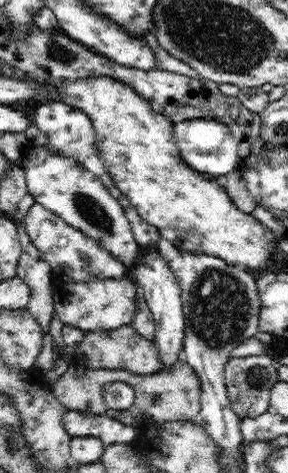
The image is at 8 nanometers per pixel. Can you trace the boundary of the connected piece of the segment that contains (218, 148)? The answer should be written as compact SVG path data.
M189 119L174 123L173 132L182 159L200 174L221 181L223 175L241 166L242 159L237 155L238 143L226 124L213 119Z

